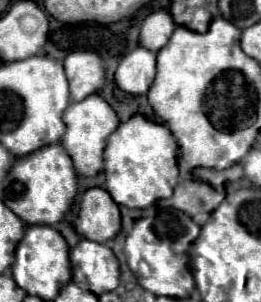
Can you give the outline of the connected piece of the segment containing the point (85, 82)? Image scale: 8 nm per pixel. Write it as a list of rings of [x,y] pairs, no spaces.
[[[78,50],[68,54],[64,60],[64,70],[74,102],[80,102],[90,94],[100,92],[104,86],[104,66],[96,52]]]

